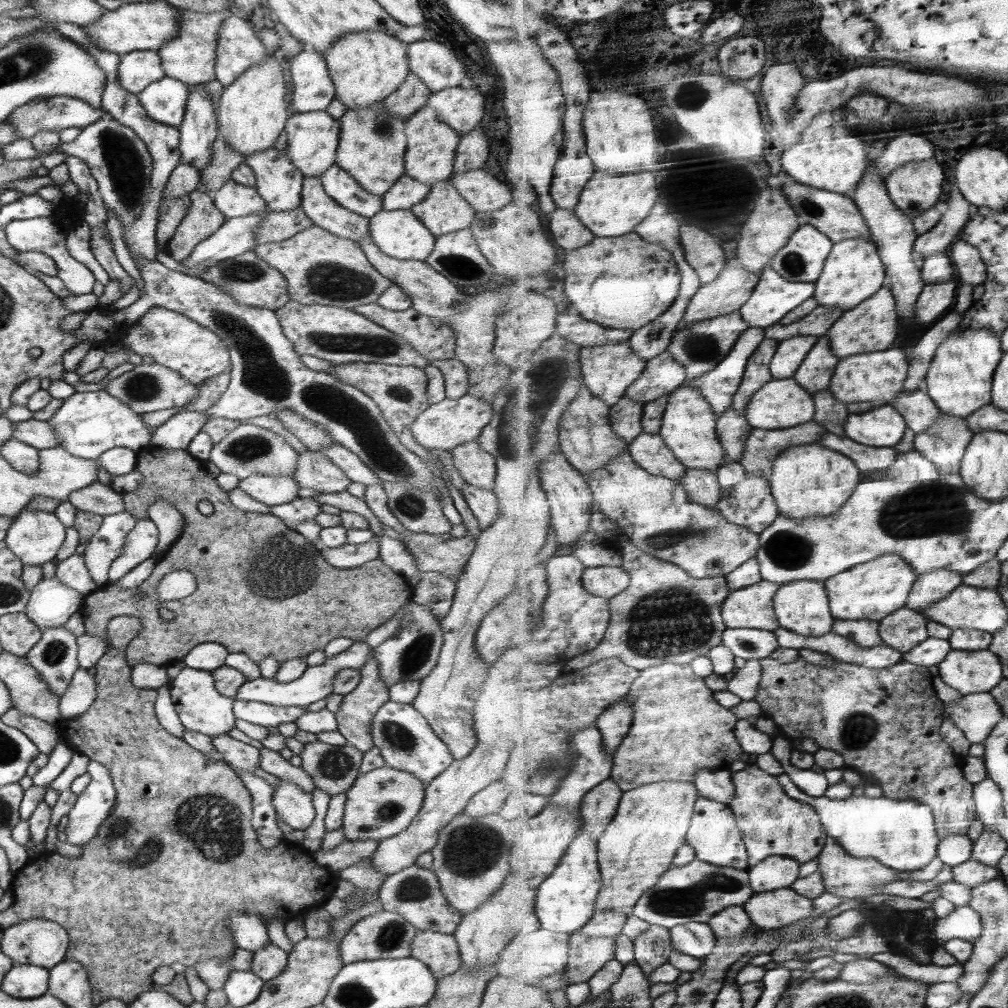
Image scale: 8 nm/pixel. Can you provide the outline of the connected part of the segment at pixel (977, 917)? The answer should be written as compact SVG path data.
M956 905L956 909L950 915L937 921L934 936L938 945L953 938L968 939L976 943L983 932L982 915L972 905Z

